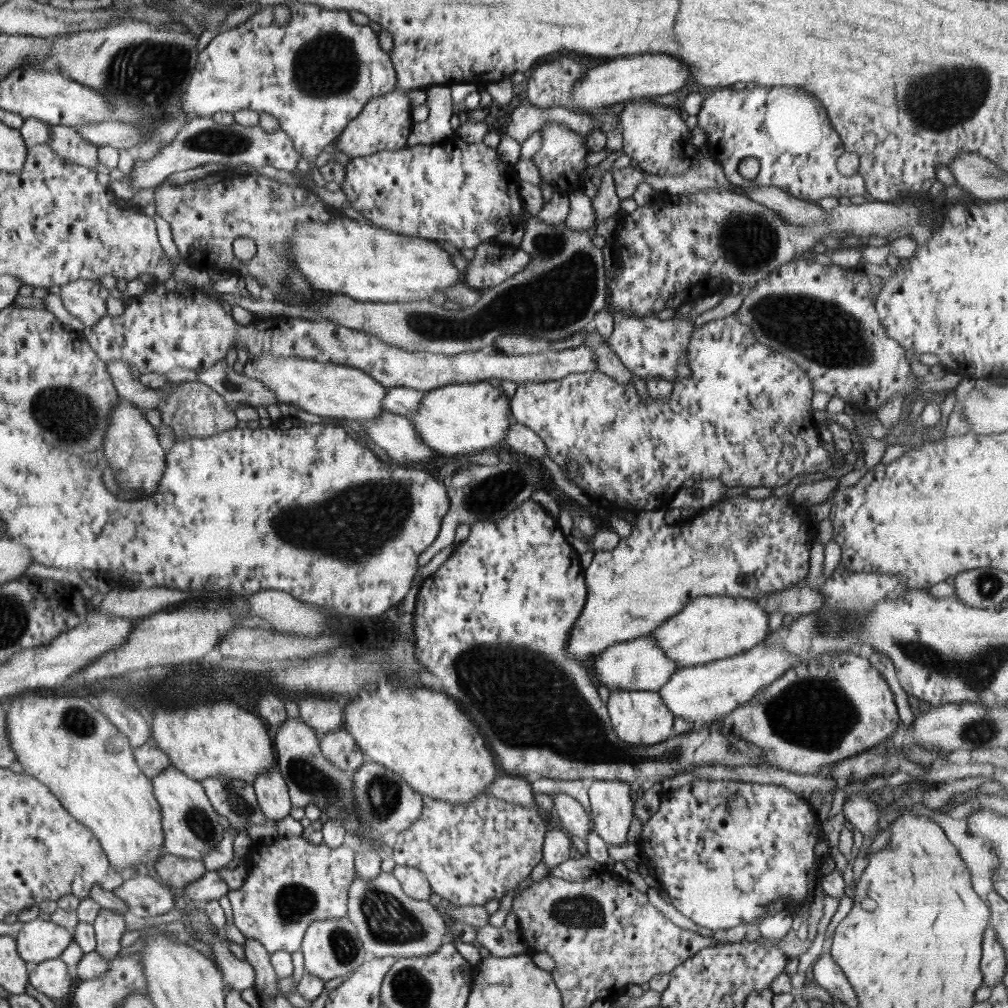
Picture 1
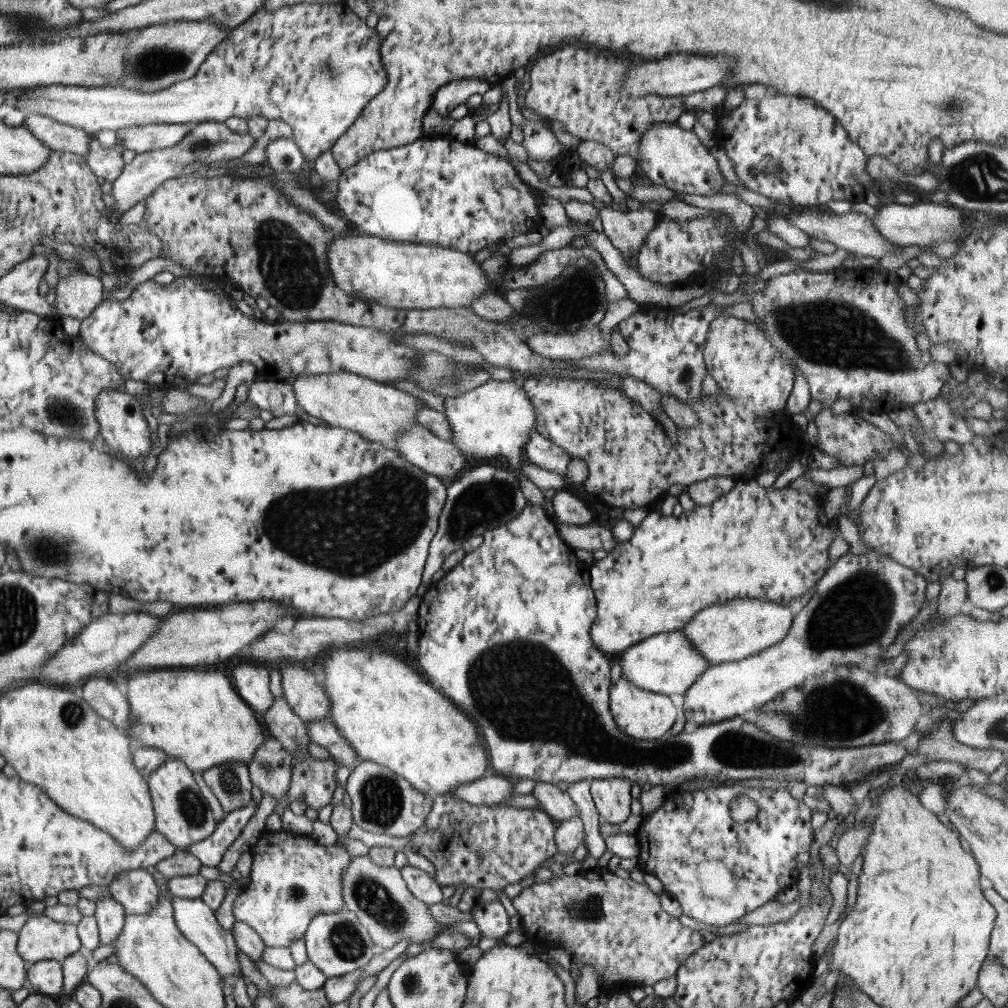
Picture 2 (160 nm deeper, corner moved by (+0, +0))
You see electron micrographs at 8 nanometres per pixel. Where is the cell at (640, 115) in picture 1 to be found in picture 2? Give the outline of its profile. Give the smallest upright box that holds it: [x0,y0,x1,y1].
[638,122,725,196]

